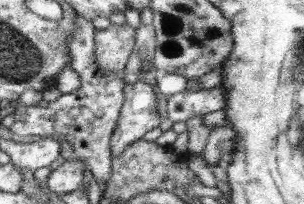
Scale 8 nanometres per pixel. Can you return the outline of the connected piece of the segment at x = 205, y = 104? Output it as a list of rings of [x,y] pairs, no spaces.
[[[222,85],[198,91],[184,90],[168,97],[167,117],[173,123],[188,121],[190,117],[204,116],[225,109],[226,93]]]

